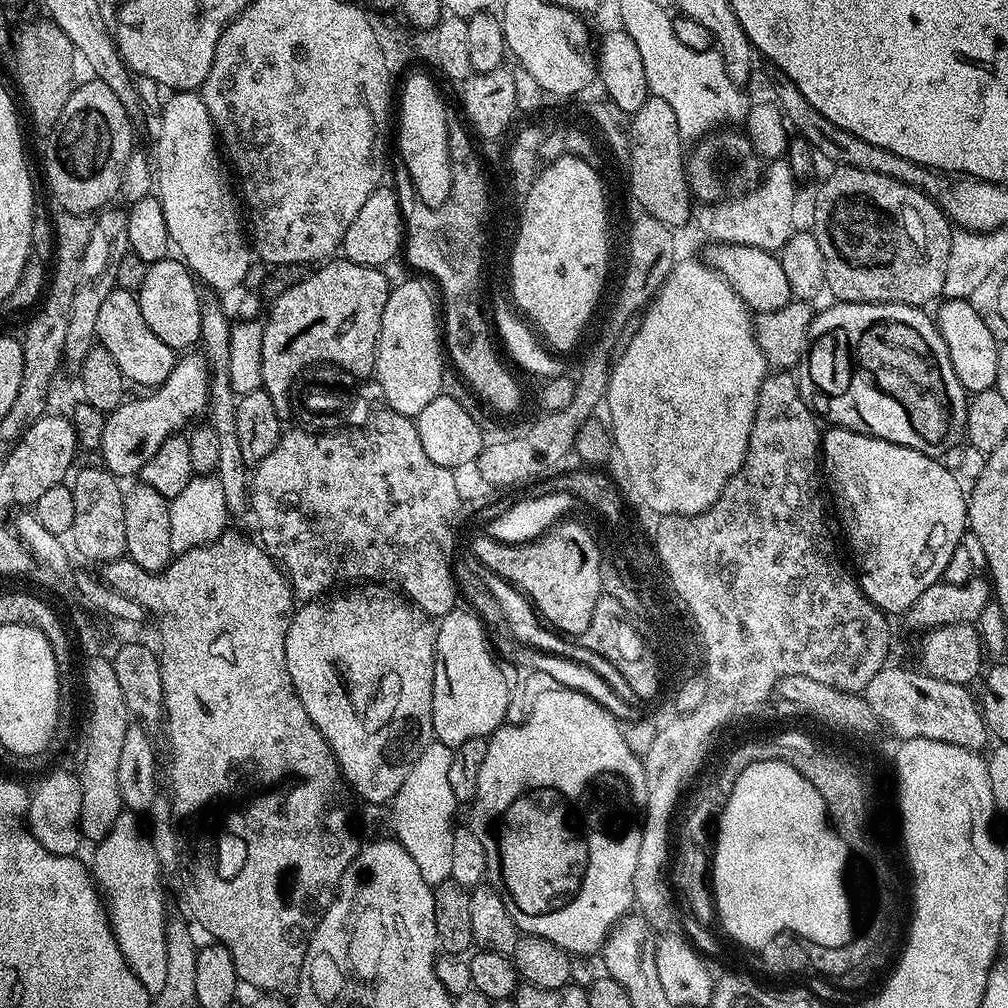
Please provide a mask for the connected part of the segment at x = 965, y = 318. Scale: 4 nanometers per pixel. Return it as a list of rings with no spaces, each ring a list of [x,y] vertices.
[[[971,299],[944,300],[937,312],[934,312],[936,328],[946,342],[946,350],[950,350],[950,362],[954,362],[954,374],[958,374],[958,382],[962,382],[965,392],[981,392],[996,387],[998,374],[998,354],[1000,344],[990,334],[984,321],[985,313],[972,305]]]

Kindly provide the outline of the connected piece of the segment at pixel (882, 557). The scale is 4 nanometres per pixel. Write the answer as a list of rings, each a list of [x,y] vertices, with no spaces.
[[[829,427],[821,439],[820,454],[827,487],[828,484],[832,487],[832,500],[836,503],[844,536],[856,559],[855,571],[861,590],[881,612],[907,613],[914,602],[918,602],[918,598],[922,598],[922,594],[943,577],[946,562],[950,562],[954,550],[961,547],[968,528],[965,485],[960,484],[935,456],[927,456],[882,438],[851,432],[849,428]]]

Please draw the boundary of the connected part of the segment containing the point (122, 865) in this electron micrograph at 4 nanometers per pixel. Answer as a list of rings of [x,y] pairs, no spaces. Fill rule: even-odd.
[[[124,810],[106,838],[95,845],[96,853],[90,863],[90,875],[106,897],[108,922],[112,933],[128,957],[142,986],[159,990],[166,982],[166,942],[168,931],[164,920],[164,894],[160,890],[162,877],[159,860],[147,831],[133,813]],[[108,895],[108,896],[107,896]]]

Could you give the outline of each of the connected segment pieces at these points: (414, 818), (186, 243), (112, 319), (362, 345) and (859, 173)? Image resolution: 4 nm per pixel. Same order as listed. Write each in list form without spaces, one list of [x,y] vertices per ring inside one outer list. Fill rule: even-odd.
[[[421,758],[414,762],[406,782],[397,790],[395,798],[390,801],[390,824],[392,820],[393,826],[396,827],[395,839],[399,840],[400,845],[406,850],[406,854],[410,854],[410,858],[414,858],[422,878],[426,883],[435,886],[444,883],[452,874],[452,863],[454,862],[452,815],[456,812],[456,796],[452,793],[452,780],[448,777],[452,772],[451,762],[428,759]]]
[[[199,91],[169,96],[172,97],[164,104],[164,113],[160,116],[160,133],[156,136],[154,188],[162,202],[162,214],[166,214],[166,230],[170,230],[175,251],[180,251],[179,259],[187,264],[189,272],[197,281],[204,283],[205,280],[210,287],[217,288],[217,293],[223,294],[226,290],[230,290],[230,286],[244,283],[250,267],[250,259],[248,260],[250,240],[246,235],[242,208],[238,203],[237,193],[235,196],[231,186],[224,181],[224,168],[220,165],[222,152],[218,147],[216,129],[212,127],[206,102],[202,102]]]
[[[115,288],[106,298],[106,303],[98,309],[98,326],[96,340],[99,347],[105,348],[118,362],[118,370],[122,370],[125,381],[141,384],[141,389],[155,390],[166,378],[170,378],[170,370],[174,370],[178,359],[177,353],[150,326],[146,326],[146,318],[142,318],[140,301],[137,293],[127,292],[125,288]]]
[[[343,258],[329,259],[316,270],[313,276],[286,289],[277,298],[268,320],[263,321],[261,382],[264,391],[270,394],[270,402],[274,402],[274,410],[278,410],[280,419],[284,422],[288,422],[292,416],[292,396],[288,391],[291,390],[292,383],[297,383],[300,373],[312,364],[336,364],[357,378],[371,377],[376,371],[376,343],[380,337],[382,310],[386,310],[386,298],[390,291],[390,283],[383,276],[383,271]]]
[[[837,167],[832,171],[836,172],[825,178],[816,196],[811,225],[826,262],[827,291],[846,304],[928,306],[931,300],[939,301],[946,282],[946,262],[950,262],[954,228],[936,201],[918,188],[870,170]]]

